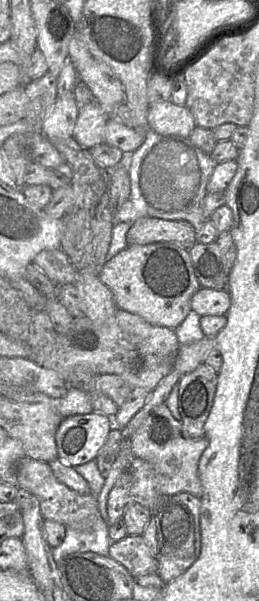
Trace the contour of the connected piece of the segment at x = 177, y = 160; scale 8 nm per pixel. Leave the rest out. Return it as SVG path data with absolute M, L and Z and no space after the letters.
M149 129L141 146L132 153L129 196L148 216L164 220L184 220L198 230L206 220L210 220L203 215L202 201L208 193L207 184L216 164L210 155L195 147L188 137L160 135Z

